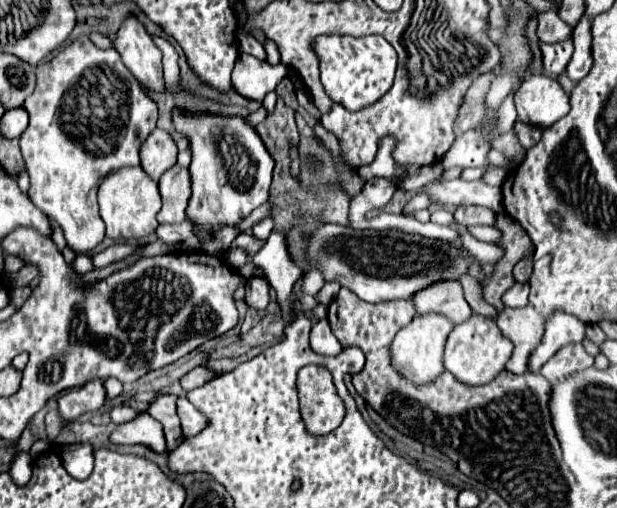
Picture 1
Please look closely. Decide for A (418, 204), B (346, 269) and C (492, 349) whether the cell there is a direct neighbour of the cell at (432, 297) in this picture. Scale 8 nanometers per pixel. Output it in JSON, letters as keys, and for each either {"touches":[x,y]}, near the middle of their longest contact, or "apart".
{"A":"apart","B":{"touches":[433,284]},"C":{"touches":[464,320]}}

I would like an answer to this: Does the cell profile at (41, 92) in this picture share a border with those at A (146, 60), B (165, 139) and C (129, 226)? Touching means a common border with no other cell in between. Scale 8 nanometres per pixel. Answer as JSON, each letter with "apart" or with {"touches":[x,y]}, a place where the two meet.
{"A":{"touches":[129,69]},"B":{"touches":[141,145]},"C":{"touches":[97,195]}}

